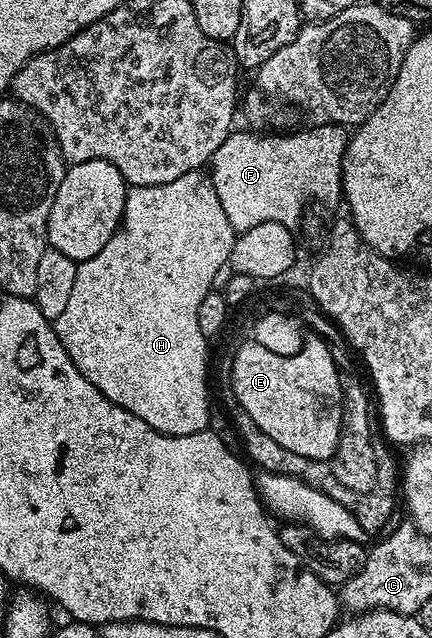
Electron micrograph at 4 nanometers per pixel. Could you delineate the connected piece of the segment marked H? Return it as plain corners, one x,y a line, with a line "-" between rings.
190,170
185,176
177,176
177,180
169,180
169,184
164,186
133,186
128,189
125,200
125,212
123,221
119,224
119,230
89,260
78,263
77,281
73,283
73,293
69,295
69,301
65,303
65,312
61,316
53,319
53,325
65,352
77,364
81,376
97,388
113,404
133,412
133,416
141,416
149,428
153,428
162,434
172,434
173,436
189,436
202,430
208,429
211,422
211,402
207,399
207,346
209,340
201,332
201,327
197,324
197,312
201,312
201,300
212,293
215,277
219,274
222,266
226,267
231,261
231,249
237,237
236,230
230,226
229,219
225,216
225,211
221,208
221,203
217,198
217,190
211,183
210,177
206,173

